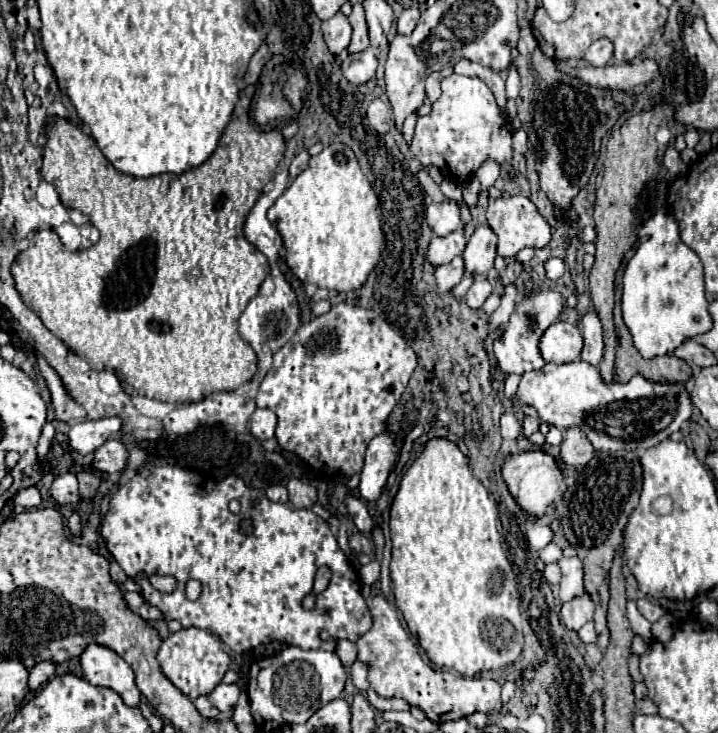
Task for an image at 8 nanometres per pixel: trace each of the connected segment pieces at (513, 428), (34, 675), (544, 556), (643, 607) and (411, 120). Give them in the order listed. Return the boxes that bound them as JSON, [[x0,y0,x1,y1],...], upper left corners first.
[[501,413,523,441],[29,661,57,691],[539,543,561,563],[637,599,665,623],[401,113,417,145]]

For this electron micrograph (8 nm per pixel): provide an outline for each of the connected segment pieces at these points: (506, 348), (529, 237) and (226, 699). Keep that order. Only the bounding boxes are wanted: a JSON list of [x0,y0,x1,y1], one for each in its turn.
[[495,279,563,375],[487,195,551,257],[209,683,241,711]]

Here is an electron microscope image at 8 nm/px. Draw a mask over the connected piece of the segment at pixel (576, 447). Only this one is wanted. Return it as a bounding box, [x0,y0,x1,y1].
[561,425,595,469]

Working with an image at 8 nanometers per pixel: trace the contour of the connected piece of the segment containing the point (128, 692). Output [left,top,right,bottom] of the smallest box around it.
[81,645,141,707]

